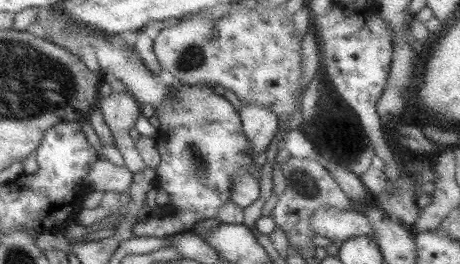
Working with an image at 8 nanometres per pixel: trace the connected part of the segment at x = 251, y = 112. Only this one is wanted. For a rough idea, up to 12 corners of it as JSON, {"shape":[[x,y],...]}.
{"shape":[[240,102],[238,115],[257,156],[277,130],[269,107]]}

